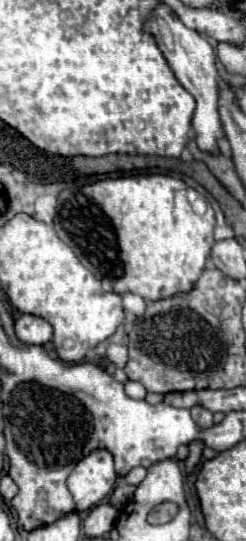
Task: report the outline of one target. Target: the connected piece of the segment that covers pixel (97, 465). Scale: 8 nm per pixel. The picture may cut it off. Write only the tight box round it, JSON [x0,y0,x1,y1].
[68,450,116,512]

